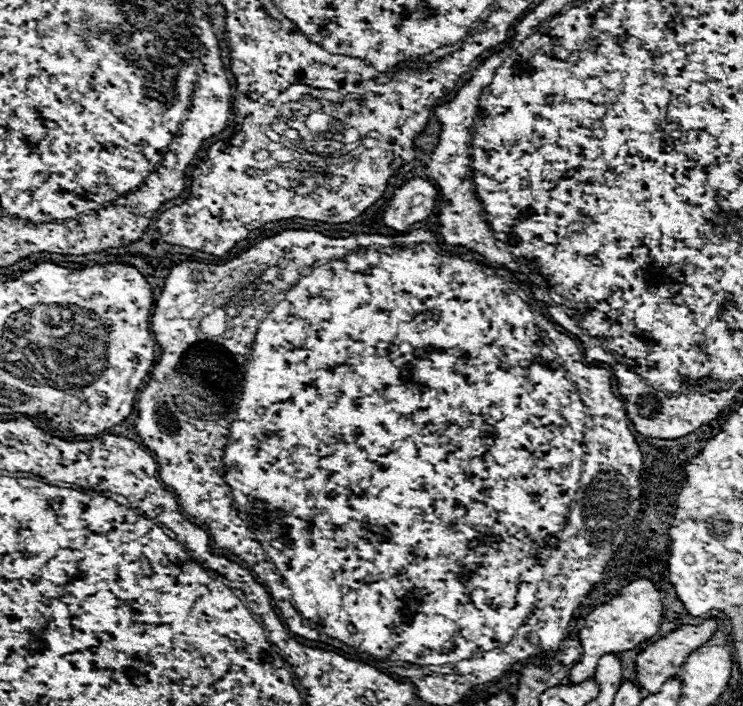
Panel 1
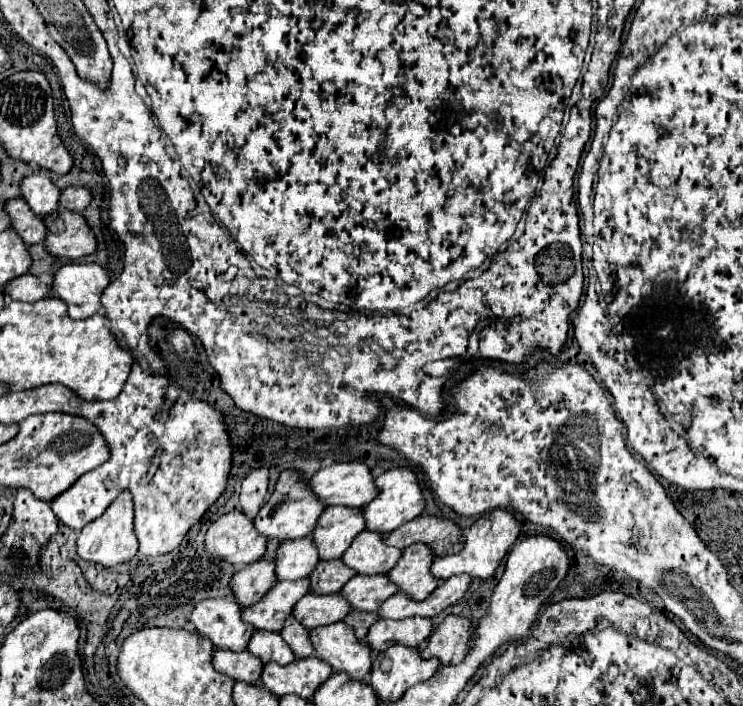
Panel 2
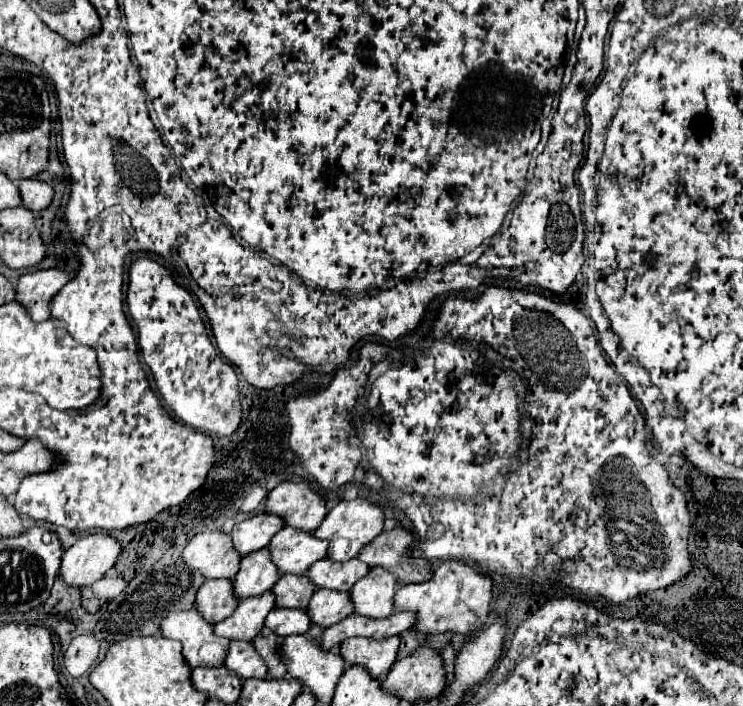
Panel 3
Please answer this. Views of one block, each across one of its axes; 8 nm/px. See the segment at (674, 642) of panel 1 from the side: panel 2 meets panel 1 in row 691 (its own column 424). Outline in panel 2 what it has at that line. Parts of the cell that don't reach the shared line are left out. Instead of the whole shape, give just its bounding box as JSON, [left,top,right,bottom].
[422,616,470,664]

